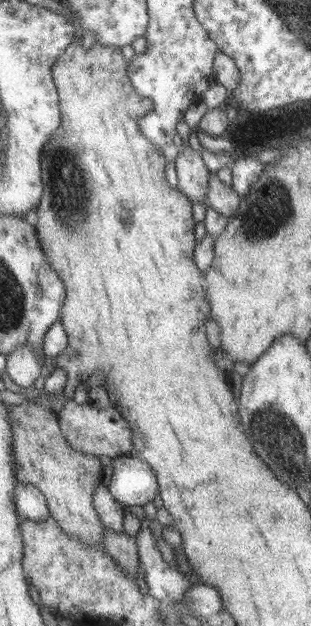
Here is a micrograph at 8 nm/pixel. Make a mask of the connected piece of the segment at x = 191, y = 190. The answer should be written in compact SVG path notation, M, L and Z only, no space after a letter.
M190 144L180 146L176 157L178 190L186 195L190 202L205 201L208 178L211 174L204 165L201 153L192 150Z

